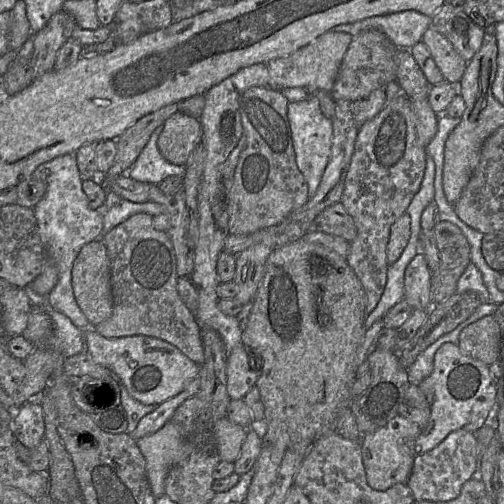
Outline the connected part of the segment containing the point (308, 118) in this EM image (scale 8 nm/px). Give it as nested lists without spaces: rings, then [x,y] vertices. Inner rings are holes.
[[[312,96],[308,100],[289,102],[287,117],[292,134],[296,163],[307,181],[308,196],[311,199],[319,188],[330,160],[333,137],[332,121],[325,117],[320,109],[318,100]]]

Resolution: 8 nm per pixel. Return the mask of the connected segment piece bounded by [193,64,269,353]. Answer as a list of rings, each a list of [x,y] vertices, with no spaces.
[[[255,64],[242,68],[237,73],[226,78],[204,93],[205,106],[198,119],[202,126],[202,144],[206,150],[206,159],[200,188],[198,190],[199,237],[194,249],[193,282],[198,290],[199,302],[194,316],[200,328],[210,327],[219,333],[228,353],[242,343],[243,329],[238,317],[228,316],[219,309],[218,303],[220,298],[217,294],[217,287],[220,282],[216,271],[216,265],[220,253],[224,251],[225,239],[230,235],[228,224],[230,208],[232,205],[232,180],[240,152],[242,151],[240,139],[243,135],[243,127],[239,112],[239,98],[247,89],[251,87],[268,87],[268,83],[269,77],[265,64]]]

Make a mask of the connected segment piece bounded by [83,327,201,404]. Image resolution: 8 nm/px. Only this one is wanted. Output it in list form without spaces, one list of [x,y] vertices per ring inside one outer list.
[[[95,327],[83,333],[86,351],[92,360],[107,367],[130,395],[143,404],[161,404],[179,394],[199,376],[201,366],[164,340],[146,335],[106,338]]]

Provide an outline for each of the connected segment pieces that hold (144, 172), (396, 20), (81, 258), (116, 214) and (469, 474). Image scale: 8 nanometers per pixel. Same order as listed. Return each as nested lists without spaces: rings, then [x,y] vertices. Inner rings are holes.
[[[163,124],[152,132],[138,158],[129,168],[127,175],[132,179],[151,185],[158,185],[165,178],[175,176],[180,172],[182,172],[182,177],[185,176],[186,168],[184,166],[168,162],[159,151],[158,138],[162,129]]]
[[[413,10],[379,16],[381,17],[354,25],[338,25],[332,31],[355,37],[364,31],[378,30],[397,48],[410,50],[414,45],[422,42],[424,33],[432,26],[432,17]]]
[[[103,238],[91,241],[81,248],[72,269],[72,285],[79,307],[93,326],[104,322],[112,315],[111,266]]]
[[[107,191],[107,197],[102,211],[103,234],[108,233],[111,229],[135,214],[146,213],[151,216],[157,216],[164,213],[164,211],[164,205],[154,201],[148,201],[145,203],[132,202],[122,199],[111,191]]]
[[[456,430],[451,432],[440,444],[432,450],[415,457],[412,471],[406,482],[406,485],[412,491],[415,502],[447,502],[456,498],[465,482],[472,478],[478,478],[477,475],[477,441],[475,435],[465,430]]]

